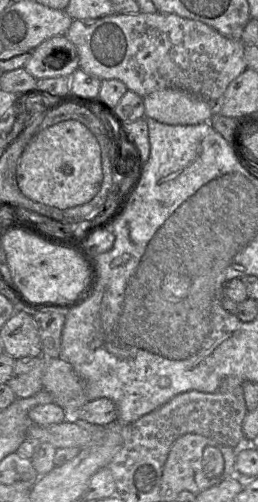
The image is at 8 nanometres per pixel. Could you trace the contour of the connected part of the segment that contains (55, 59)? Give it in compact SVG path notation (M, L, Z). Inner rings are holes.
M65 34L52 36L40 43L24 65L24 69L37 80L70 77L78 68L78 51Z

